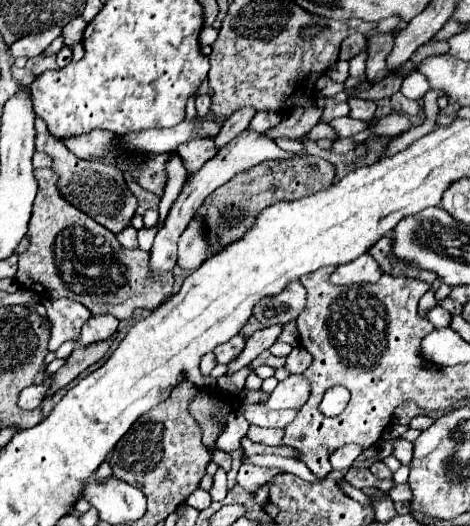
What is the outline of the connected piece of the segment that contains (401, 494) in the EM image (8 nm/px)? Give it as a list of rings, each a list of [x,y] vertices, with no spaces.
[[[396,484],[396,488],[392,490],[392,500],[394,502],[410,502],[412,500],[412,492],[408,484]]]

